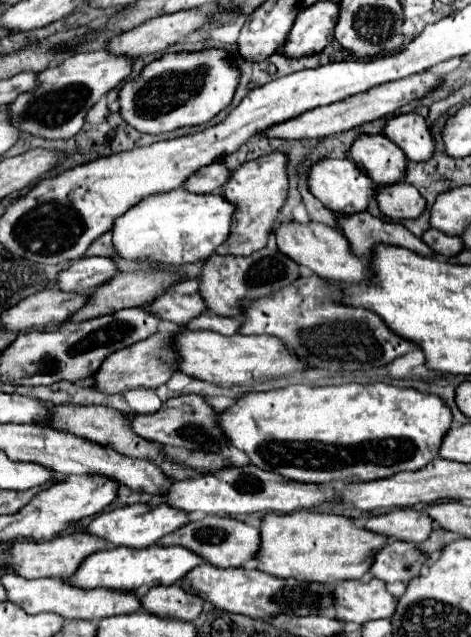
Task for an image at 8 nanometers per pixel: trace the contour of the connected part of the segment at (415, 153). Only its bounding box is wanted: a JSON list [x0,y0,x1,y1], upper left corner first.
[384,113,434,161]

